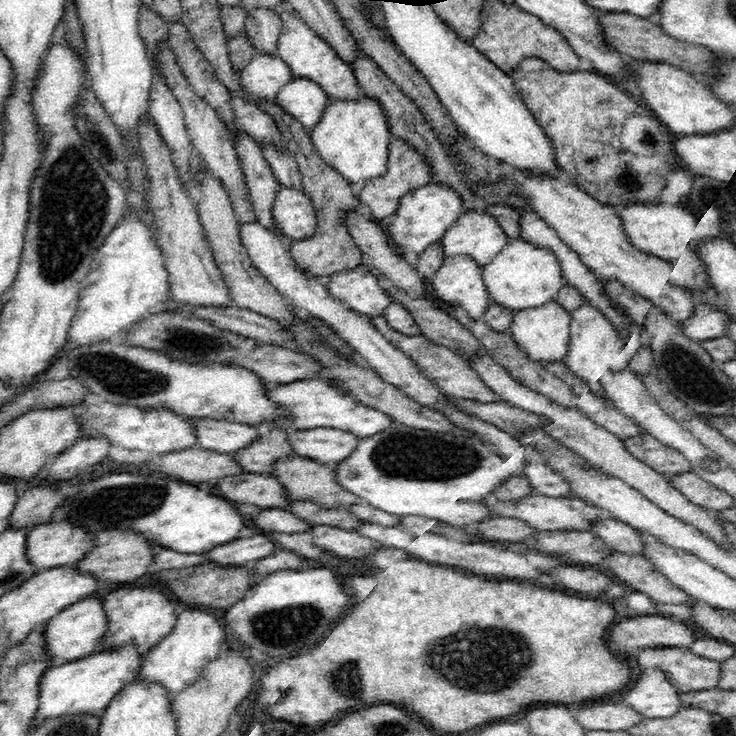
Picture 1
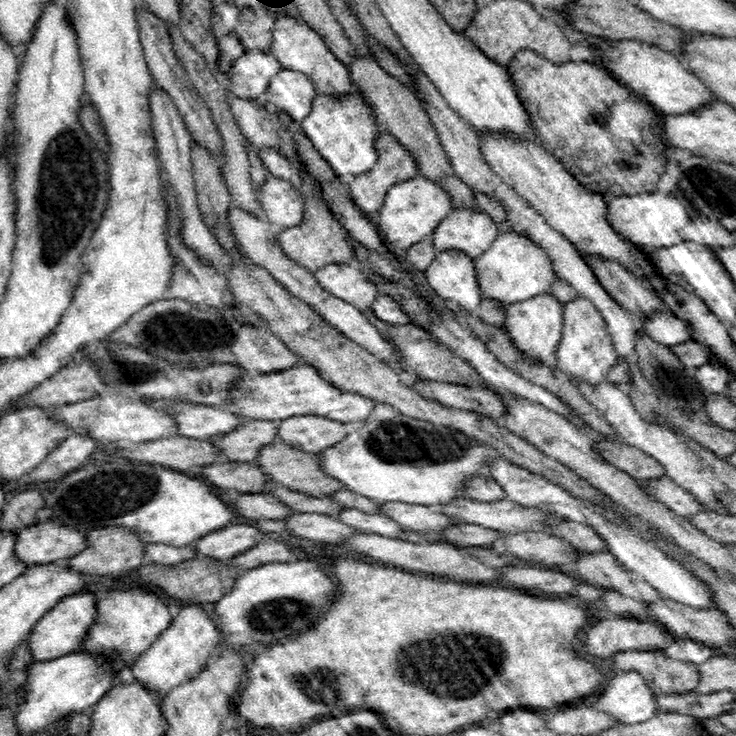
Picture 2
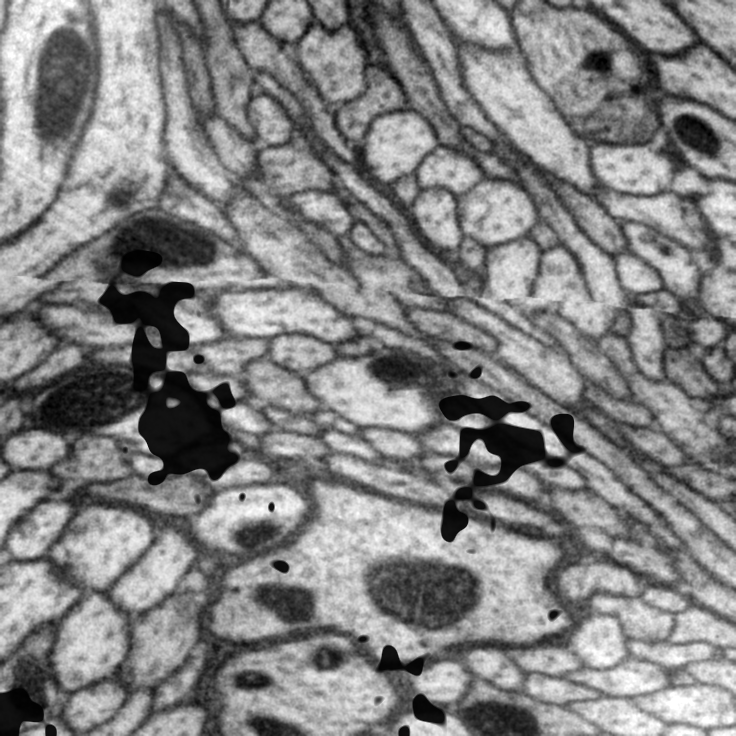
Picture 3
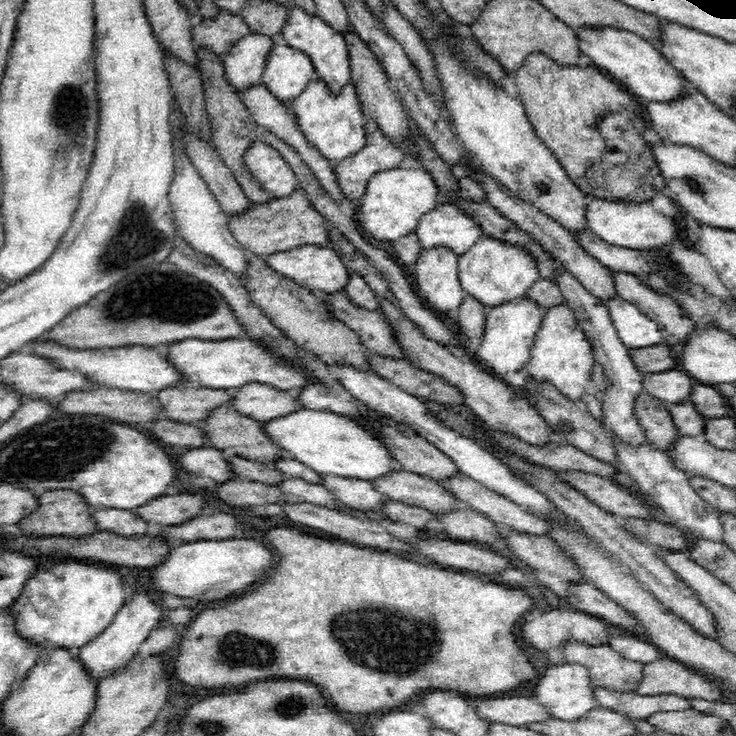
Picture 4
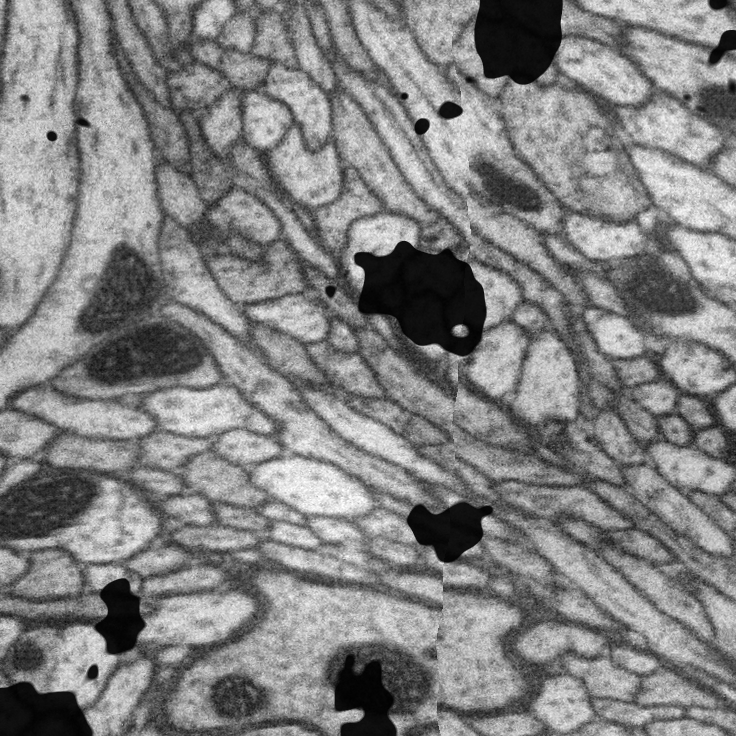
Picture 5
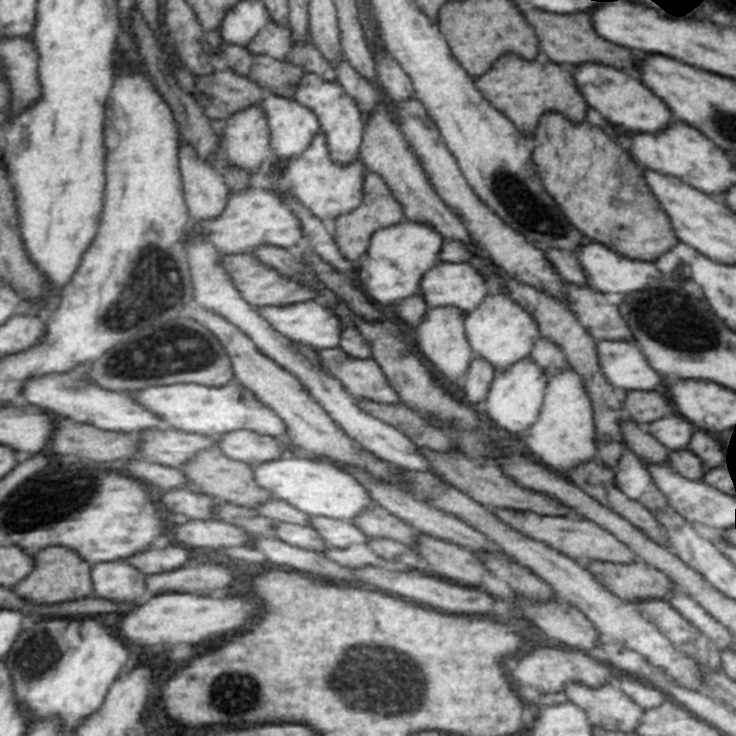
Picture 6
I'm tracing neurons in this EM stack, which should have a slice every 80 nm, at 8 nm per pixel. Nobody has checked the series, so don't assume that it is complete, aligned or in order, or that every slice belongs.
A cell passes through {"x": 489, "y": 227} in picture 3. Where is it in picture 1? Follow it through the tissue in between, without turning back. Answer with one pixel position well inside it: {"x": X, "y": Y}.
{"x": 523, "y": 277}

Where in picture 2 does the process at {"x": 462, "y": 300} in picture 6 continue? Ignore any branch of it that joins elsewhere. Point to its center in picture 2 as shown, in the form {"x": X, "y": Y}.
{"x": 469, "y": 228}

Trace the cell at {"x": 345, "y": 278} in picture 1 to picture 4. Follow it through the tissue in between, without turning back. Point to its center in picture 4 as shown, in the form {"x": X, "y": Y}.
{"x": 320, "y": 268}

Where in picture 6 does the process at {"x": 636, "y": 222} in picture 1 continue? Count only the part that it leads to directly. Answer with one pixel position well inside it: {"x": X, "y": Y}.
{"x": 607, "y": 271}

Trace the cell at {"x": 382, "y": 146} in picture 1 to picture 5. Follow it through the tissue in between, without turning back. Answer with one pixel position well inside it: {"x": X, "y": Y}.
{"x": 310, "y": 178}

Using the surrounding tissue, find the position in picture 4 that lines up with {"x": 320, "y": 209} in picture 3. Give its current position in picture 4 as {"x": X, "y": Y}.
{"x": 325, "y": 260}

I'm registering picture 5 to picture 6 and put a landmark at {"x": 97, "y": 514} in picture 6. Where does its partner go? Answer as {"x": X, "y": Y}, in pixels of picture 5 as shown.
{"x": 79, "y": 520}

